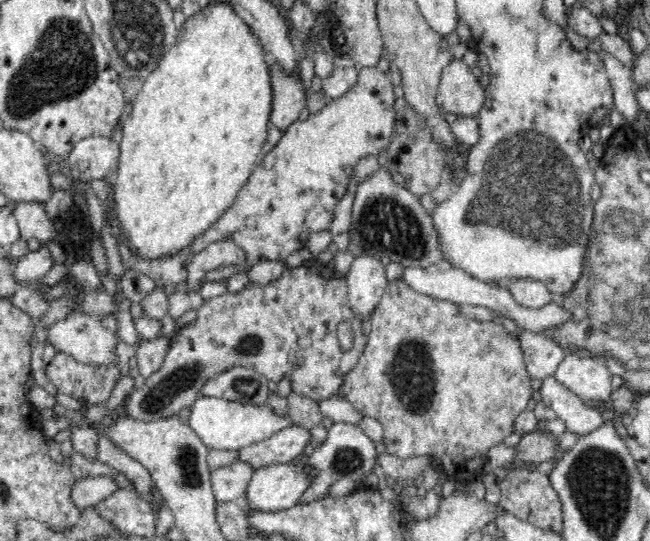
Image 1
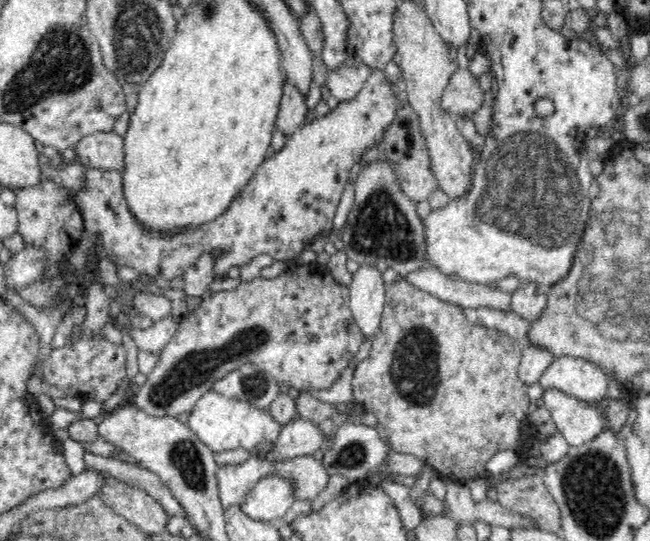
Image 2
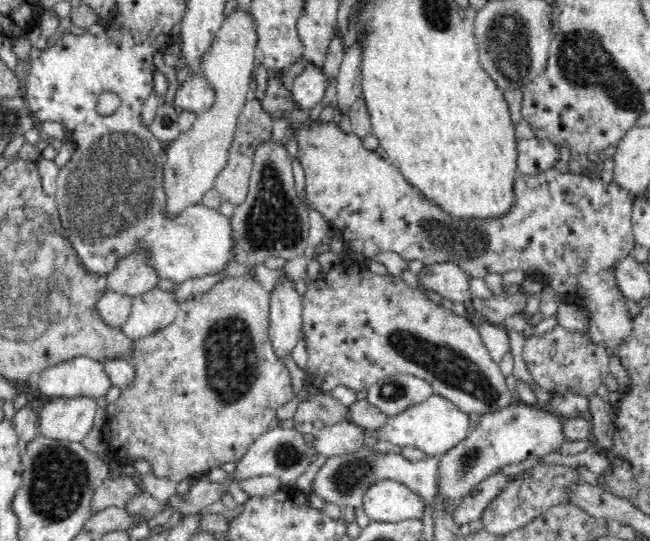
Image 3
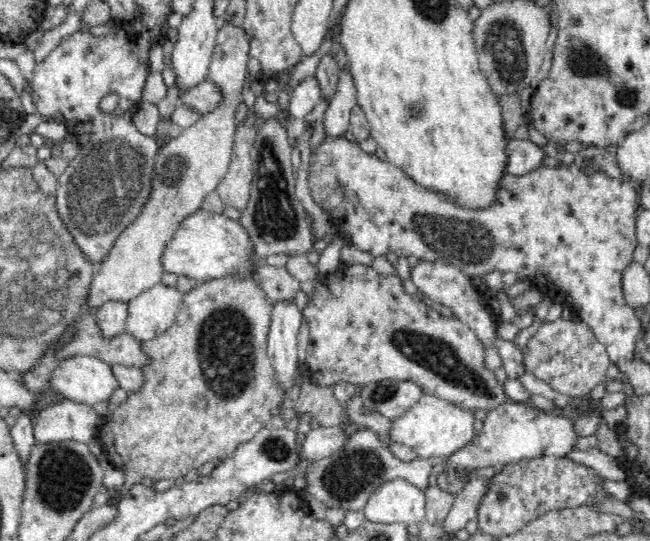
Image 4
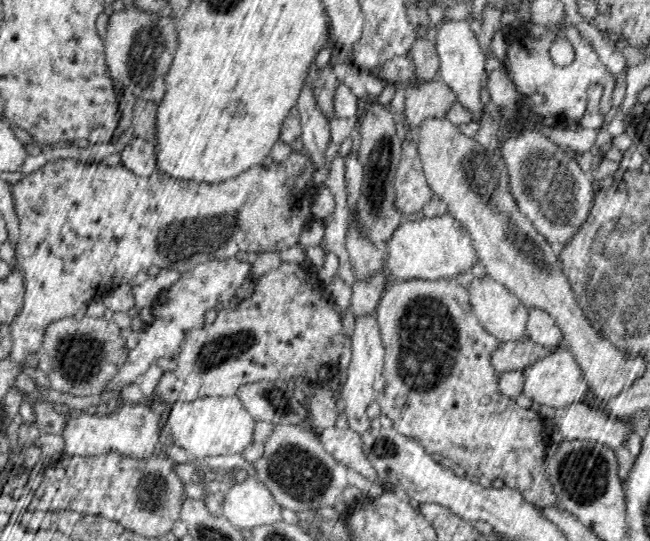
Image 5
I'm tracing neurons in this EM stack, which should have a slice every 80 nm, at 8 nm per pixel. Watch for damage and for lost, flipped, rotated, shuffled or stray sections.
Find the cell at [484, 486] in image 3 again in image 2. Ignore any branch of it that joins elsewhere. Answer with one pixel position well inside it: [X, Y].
[142, 478]

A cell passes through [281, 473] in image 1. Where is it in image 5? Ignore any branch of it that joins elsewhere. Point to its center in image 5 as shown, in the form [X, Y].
[249, 504]

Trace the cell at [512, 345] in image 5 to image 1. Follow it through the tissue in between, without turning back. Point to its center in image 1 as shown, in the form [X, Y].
[633, 302]

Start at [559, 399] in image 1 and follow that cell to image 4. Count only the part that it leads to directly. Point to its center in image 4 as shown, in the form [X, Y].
[68, 420]

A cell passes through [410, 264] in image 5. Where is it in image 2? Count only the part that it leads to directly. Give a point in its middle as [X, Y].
[527, 207]

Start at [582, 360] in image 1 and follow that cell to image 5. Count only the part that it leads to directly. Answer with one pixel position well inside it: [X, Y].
[558, 381]

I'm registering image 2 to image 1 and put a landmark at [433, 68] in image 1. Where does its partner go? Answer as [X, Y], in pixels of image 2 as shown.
[439, 70]

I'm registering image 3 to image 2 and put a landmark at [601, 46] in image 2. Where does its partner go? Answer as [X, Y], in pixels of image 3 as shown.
[48, 44]

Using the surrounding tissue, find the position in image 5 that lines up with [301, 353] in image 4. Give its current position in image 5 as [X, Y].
[348, 353]

